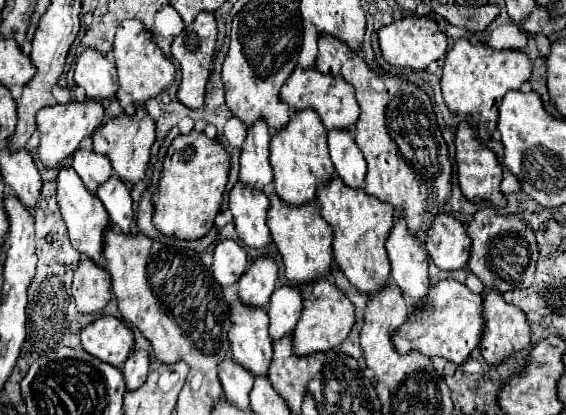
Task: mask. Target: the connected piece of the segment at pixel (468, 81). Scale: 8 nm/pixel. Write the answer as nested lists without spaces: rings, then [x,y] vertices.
[[[459,39],[445,57],[441,93],[453,113],[479,115],[477,133],[481,141],[487,141],[497,127],[497,115],[503,95],[509,89],[519,89],[531,77],[531,67],[533,63],[523,51],[493,51],[489,45],[471,45],[467,39]]]

